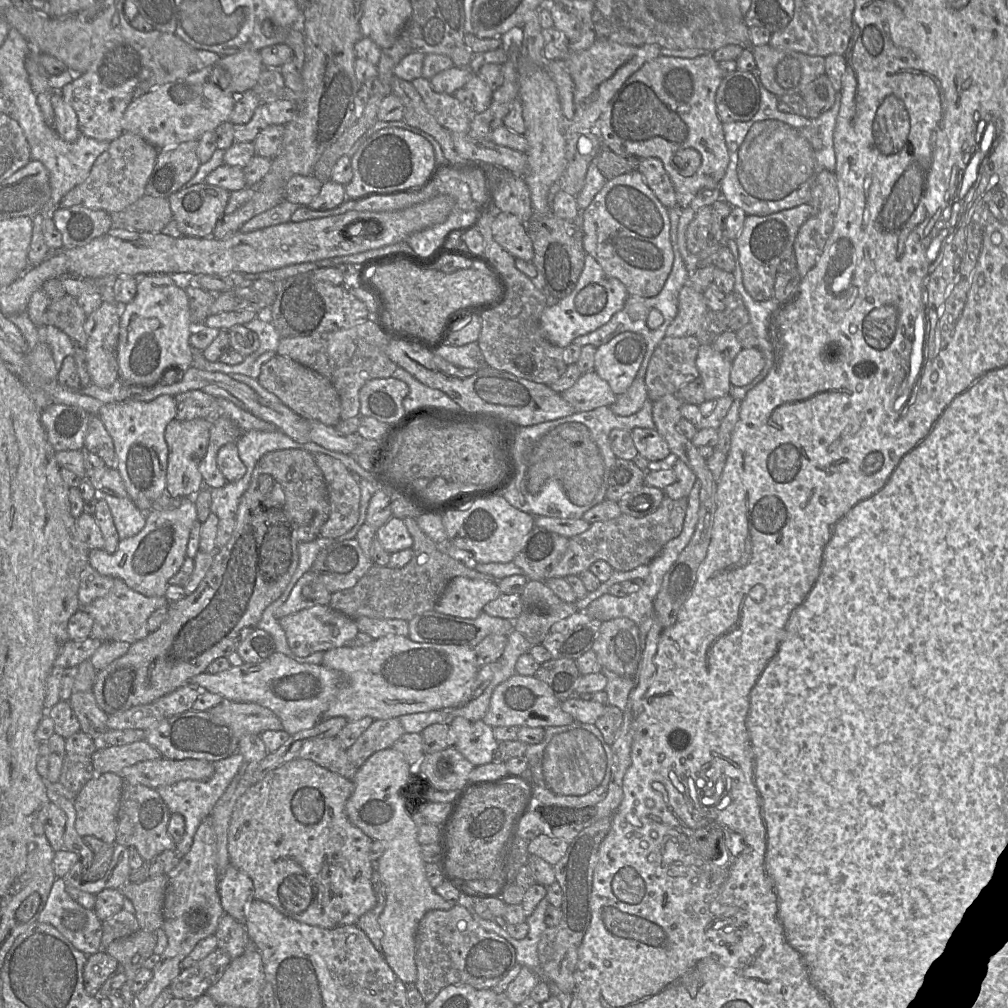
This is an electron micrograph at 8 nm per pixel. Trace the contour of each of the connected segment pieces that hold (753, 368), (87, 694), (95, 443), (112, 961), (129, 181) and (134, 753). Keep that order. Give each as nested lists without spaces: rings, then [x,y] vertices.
[[[757,347],[741,349],[734,358],[730,371],[730,384],[742,387],[752,382],[761,372],[765,358]]]
[[[74,691],[68,700],[81,726],[81,731],[102,744],[102,737],[109,730],[108,715],[97,705],[92,691]]]
[[[98,415],[90,416],[84,446],[86,451],[101,457],[107,467],[117,469],[118,458],[114,442]]]
[[[104,950],[87,955],[83,969],[83,983],[86,993],[98,997],[100,988],[109,976],[116,971],[117,967],[118,961]]]
[[[124,132],[98,157],[89,177],[70,190],[58,207],[83,206],[93,210],[103,210],[109,214],[119,214],[145,194],[159,151],[142,137]]]
[[[140,740],[122,746],[100,745],[92,754],[91,760],[95,774],[112,772],[121,775],[126,767],[161,757],[156,748],[147,741]]]

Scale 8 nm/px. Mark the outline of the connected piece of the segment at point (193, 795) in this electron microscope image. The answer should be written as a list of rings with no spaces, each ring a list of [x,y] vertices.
[[[240,752],[218,761],[213,762],[214,774],[206,781],[183,780],[172,785],[160,786],[156,788],[171,814],[179,813],[185,819],[185,831],[176,848],[185,855],[189,852],[193,843],[193,837],[200,823],[210,816],[214,805],[223,795],[232,779],[237,774],[243,763],[244,757]]]

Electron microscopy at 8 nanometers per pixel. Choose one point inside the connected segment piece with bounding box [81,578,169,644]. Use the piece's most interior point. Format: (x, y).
(121, 615)

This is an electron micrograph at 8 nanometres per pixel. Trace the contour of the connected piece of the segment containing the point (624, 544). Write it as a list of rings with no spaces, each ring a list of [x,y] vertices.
[[[665,496],[655,512],[642,518],[621,514],[615,519],[591,524],[587,531],[569,539],[566,553],[548,574],[548,579],[578,576],[589,570],[596,561],[605,561],[620,572],[633,570],[640,565],[649,565],[664,546],[682,532],[687,507],[688,497],[673,500]]]

